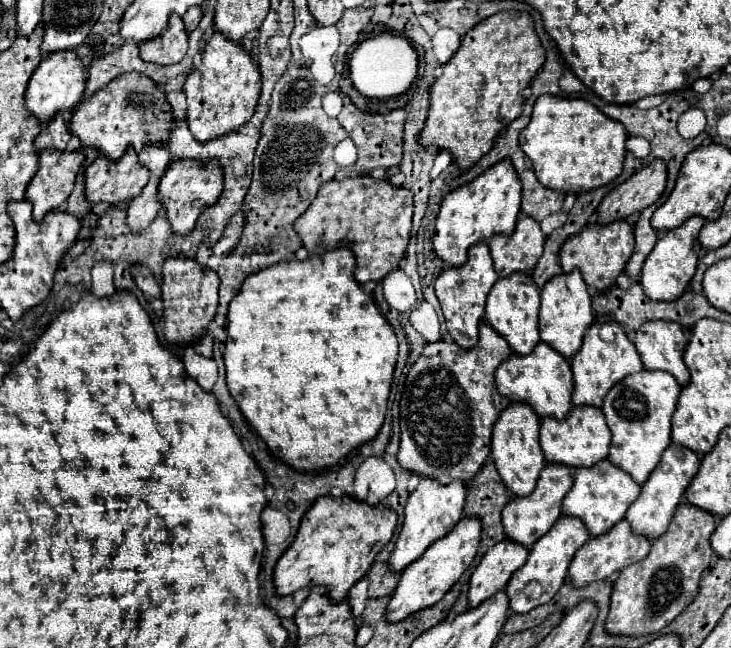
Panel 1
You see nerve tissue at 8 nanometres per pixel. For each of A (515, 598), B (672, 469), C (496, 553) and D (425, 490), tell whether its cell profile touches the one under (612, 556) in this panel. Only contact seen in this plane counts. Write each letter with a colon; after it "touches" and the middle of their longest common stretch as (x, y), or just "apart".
A: touches (574, 555)
B: touches (635, 533)
C: apart
D: apart

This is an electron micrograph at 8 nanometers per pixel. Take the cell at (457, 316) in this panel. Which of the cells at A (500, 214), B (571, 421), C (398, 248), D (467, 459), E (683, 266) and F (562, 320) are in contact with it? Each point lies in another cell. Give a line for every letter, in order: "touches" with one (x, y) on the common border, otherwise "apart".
A: touches (467, 256)
B: apart
C: apart
D: touches (476, 342)
E: apart
F: apart

